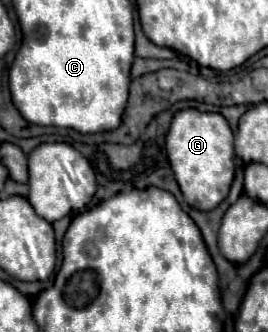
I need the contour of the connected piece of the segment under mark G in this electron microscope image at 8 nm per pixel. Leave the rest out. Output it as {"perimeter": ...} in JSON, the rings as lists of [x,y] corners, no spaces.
{"perimeter":[[[183,109],[175,113],[171,127],[167,131],[167,157],[181,187],[181,193],[193,209],[211,211],[229,193],[235,177],[235,151],[233,151],[233,131],[223,115],[203,113],[197,109]]]}

